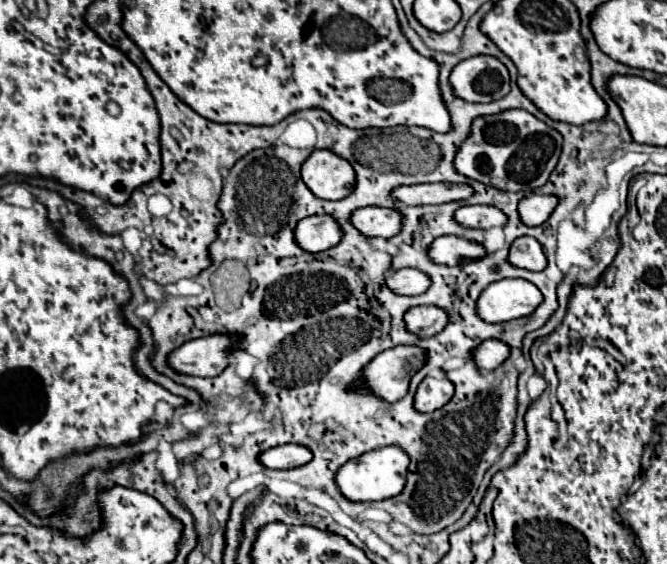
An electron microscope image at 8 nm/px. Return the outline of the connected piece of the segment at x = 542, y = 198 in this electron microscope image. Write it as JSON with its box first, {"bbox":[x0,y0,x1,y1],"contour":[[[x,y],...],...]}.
{"bbox":[519,195,559,227],"contour":[[[531,195],[531,197],[525,197],[521,203],[519,203],[519,215],[521,215],[521,221],[529,227],[535,227],[535,225],[543,225],[549,215],[553,213],[553,209],[557,207],[559,199],[555,195]]]}

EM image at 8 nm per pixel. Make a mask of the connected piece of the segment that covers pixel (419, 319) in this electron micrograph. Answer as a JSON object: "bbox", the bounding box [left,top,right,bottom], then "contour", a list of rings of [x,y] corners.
{"bbox":[407,305,449,337],"contour":[[[421,305],[407,311],[407,329],[417,333],[419,337],[431,337],[443,331],[449,323],[449,313],[437,305]]]}

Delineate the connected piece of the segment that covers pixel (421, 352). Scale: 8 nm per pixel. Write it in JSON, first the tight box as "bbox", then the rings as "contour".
{"bbox":[363,345,427,403],"contour":[[[397,345],[379,353],[365,369],[363,375],[371,387],[371,391],[395,403],[405,397],[411,377],[427,363],[425,349],[417,345]]]}

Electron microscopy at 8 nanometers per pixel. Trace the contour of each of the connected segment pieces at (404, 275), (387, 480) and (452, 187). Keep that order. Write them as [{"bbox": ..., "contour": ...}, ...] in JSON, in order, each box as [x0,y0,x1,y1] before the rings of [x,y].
[{"bbox":[387,269,431,295],"contour":[[[399,269],[393,277],[387,277],[387,285],[395,289],[395,293],[403,295],[421,295],[431,287],[431,277],[419,269]]]},{"bbox":[335,445,409,501],"contour":[[[395,445],[377,449],[377,451],[369,451],[363,453],[361,457],[357,457],[355,461],[347,461],[347,465],[343,465],[335,477],[341,493],[351,499],[351,501],[379,501],[379,499],[387,499],[387,497],[395,497],[403,491],[405,487],[405,477],[407,477],[407,469],[409,469],[409,455]]]},{"bbox":[393,183,475,205],"contour":[[[423,183],[423,185],[403,185],[395,189],[393,199],[401,199],[405,205],[441,205],[469,199],[473,193],[475,191],[471,185]]]}]

